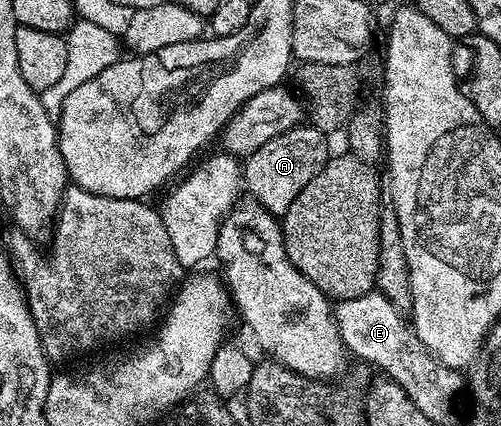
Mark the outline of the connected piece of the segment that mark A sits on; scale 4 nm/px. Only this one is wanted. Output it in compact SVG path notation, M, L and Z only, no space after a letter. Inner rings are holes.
M301 124L282 136L274 136L270 144L262 144L258 152L249 154L242 162L242 186L253 194L255 205L273 216L283 216L295 198L319 170L328 162L329 139L311 124Z

